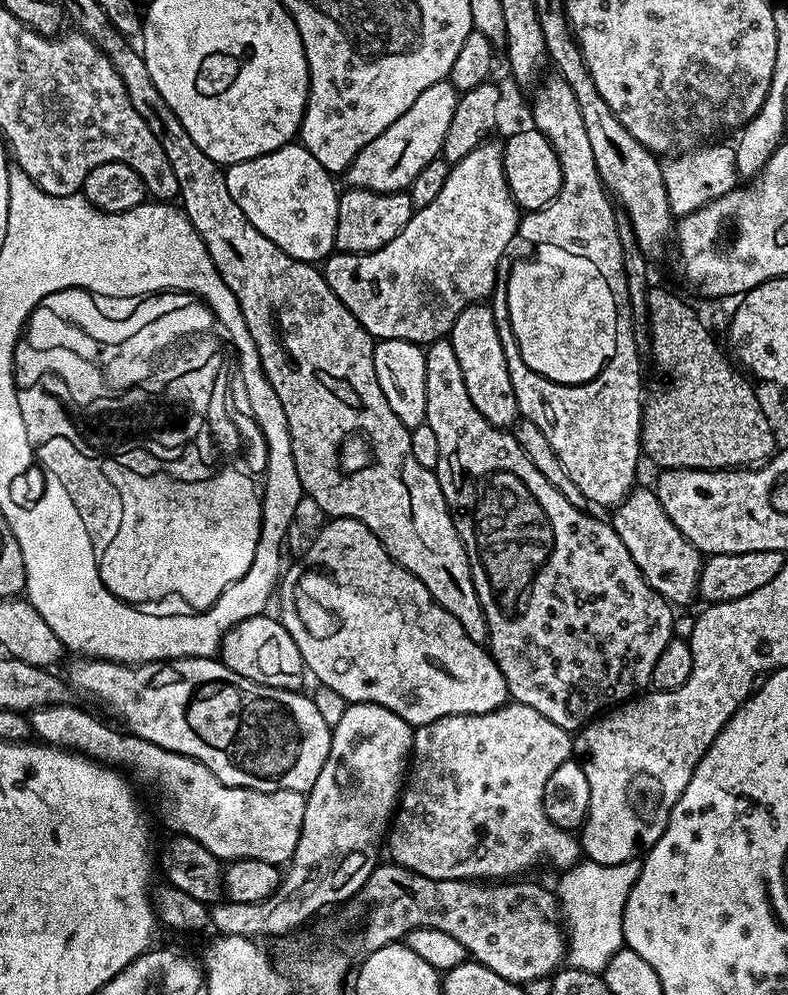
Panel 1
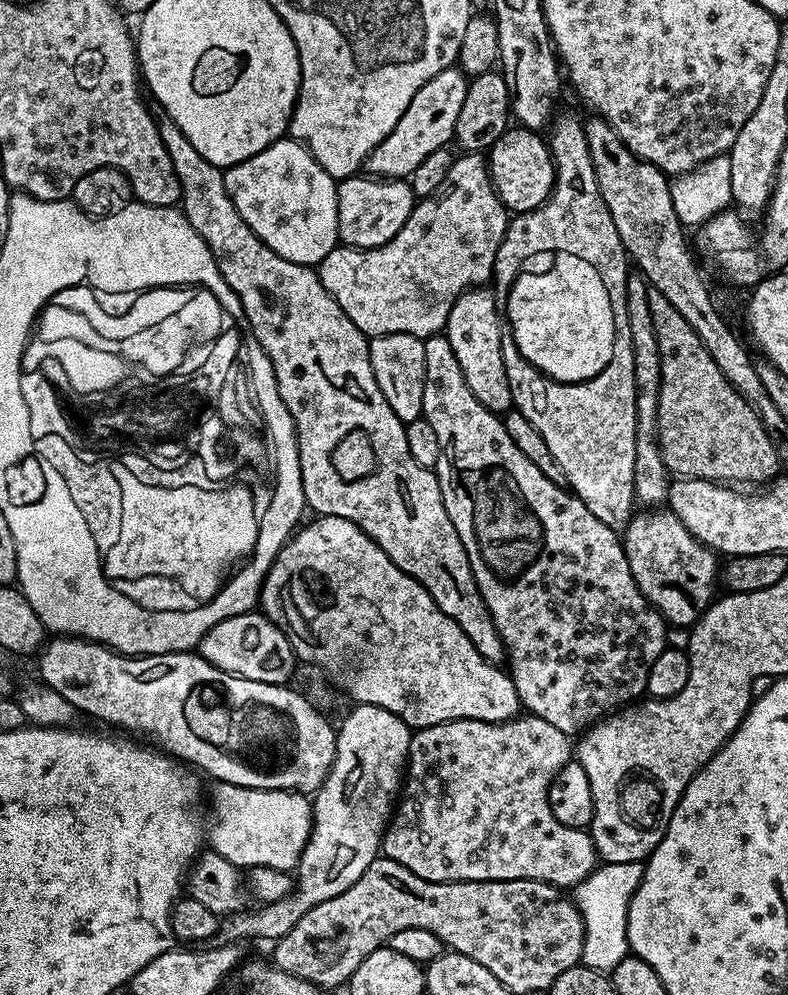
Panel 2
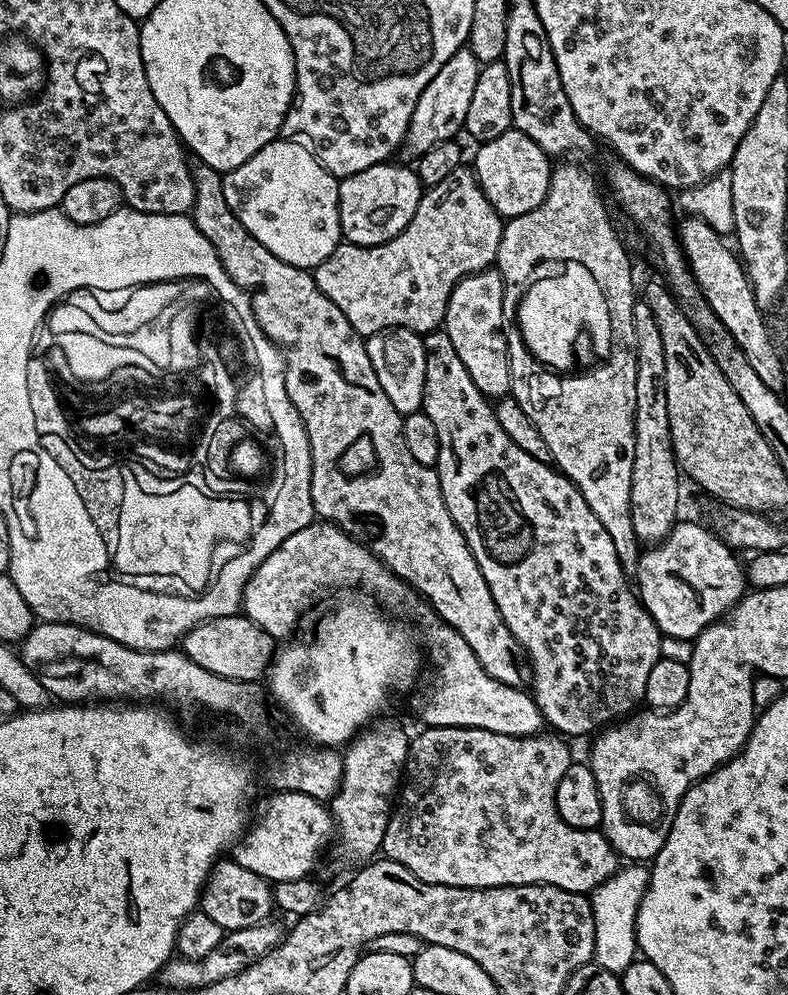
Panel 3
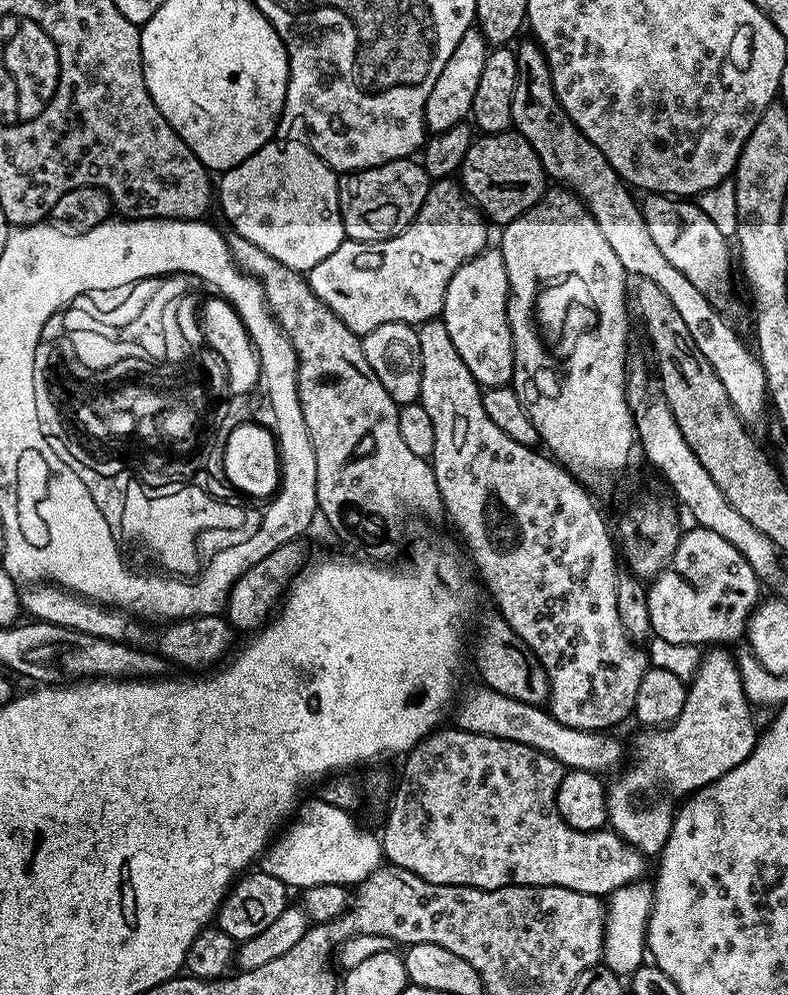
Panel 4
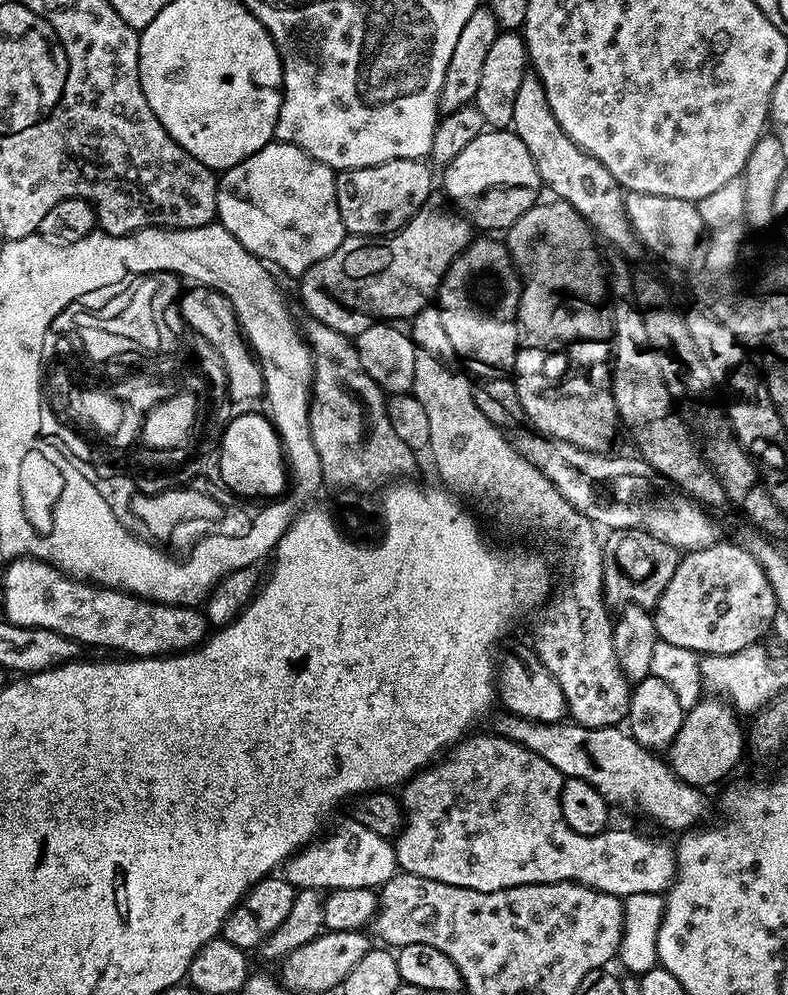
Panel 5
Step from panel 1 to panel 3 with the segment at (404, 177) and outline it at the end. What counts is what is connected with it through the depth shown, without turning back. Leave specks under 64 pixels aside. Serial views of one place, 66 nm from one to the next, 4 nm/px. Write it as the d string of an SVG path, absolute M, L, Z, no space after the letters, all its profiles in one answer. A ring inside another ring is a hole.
M465 46L447 60L430 78L430 82L422 90L418 102L412 111L412 120L408 123L406 137L407 147L412 147L416 152L428 152L435 144L443 140L452 140L456 135L461 135L466 118L466 110L470 110L470 97L474 94L474 86L478 82L481 63L471 48Z

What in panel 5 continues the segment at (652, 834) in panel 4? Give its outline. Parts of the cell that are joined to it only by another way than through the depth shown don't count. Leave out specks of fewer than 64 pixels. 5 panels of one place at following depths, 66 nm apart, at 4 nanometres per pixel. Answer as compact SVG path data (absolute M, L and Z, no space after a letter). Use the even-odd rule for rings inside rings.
M701 698L692 709L685 711L682 730L678 730L666 749L666 763L679 780L709 786L729 779L727 776L735 770L736 763L746 756L746 732L732 721L732 714L733 709L720 698Z

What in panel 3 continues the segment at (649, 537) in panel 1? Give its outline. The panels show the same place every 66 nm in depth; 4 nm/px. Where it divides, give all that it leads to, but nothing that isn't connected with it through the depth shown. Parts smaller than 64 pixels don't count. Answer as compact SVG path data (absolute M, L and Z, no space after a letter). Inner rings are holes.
M681 519L659 544L641 551L639 568L634 577L638 599L654 618L661 635L693 640L706 626L726 616L746 594L746 568L735 551L715 531L703 528L692 520Z

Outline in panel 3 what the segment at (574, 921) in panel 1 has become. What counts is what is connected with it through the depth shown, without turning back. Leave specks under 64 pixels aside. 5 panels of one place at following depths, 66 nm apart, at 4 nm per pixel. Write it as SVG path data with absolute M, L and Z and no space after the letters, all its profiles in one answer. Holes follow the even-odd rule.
M632 862L617 870L610 879L591 893L594 910L594 963L614 973L621 973L637 959L636 919L638 906L648 889L649 869L643 863Z

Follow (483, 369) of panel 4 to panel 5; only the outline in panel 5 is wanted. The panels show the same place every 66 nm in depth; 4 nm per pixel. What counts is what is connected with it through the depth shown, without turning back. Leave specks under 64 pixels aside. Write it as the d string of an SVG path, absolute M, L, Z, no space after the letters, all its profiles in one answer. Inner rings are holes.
M480 238L473 239L466 250L462 250L462 254L458 254L458 258L454 258L454 262L446 270L444 280L440 284L440 291L438 293L438 307L442 314L442 326L446 326L446 335L450 337L450 342L454 345L457 357L468 360L473 360L476 364L481 364L484 368L492 368L488 370L495 370L500 374L508 374L516 367L516 353L518 351L518 325L516 322L516 315L518 314L518 306L520 305L520 290L522 281L520 273L516 271L516 264L512 261L512 255L508 249L507 243L503 239L500 240L480 240Z

